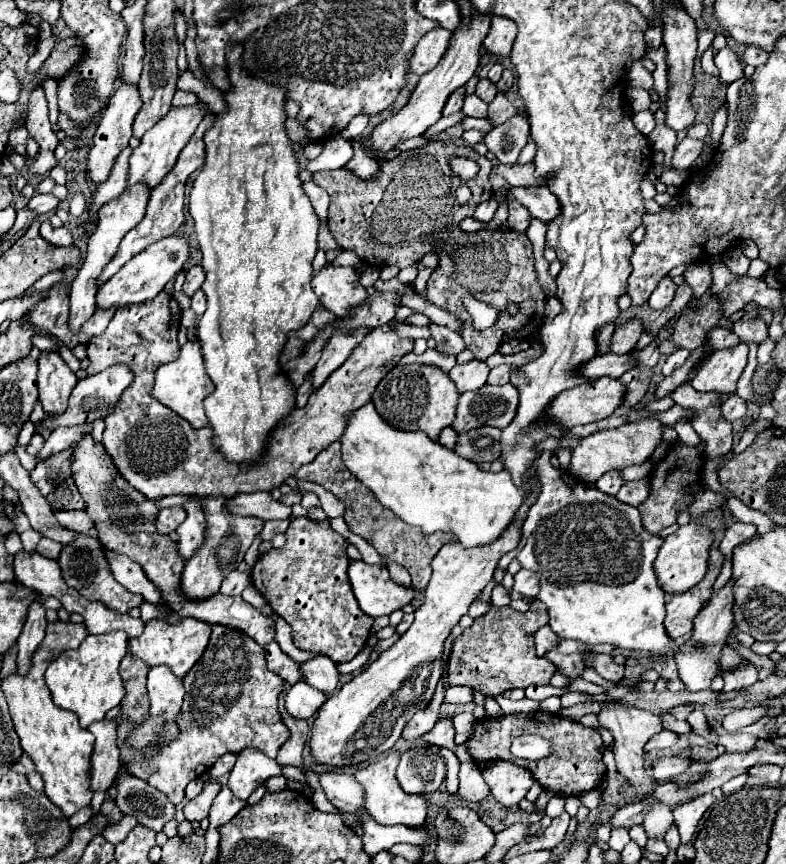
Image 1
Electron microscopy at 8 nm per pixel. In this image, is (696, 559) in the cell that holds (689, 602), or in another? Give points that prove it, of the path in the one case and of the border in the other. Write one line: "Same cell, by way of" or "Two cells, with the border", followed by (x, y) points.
Two cells, with the border (667, 597), (677, 597), (703, 580), (707, 571), (709, 550), (715, 543)

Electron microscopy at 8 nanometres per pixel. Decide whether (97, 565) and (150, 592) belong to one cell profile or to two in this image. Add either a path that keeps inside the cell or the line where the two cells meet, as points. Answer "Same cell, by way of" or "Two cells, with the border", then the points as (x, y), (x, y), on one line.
Two cells, with the border (106, 550), (106, 559), (109, 561), (110, 571), (113, 572), (113, 576), (129, 592), (141, 595), (144, 601)

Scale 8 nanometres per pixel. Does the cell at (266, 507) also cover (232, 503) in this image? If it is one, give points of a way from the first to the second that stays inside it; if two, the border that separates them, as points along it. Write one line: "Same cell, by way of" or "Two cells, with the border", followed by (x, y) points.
Same cell, by way of (248, 503)

